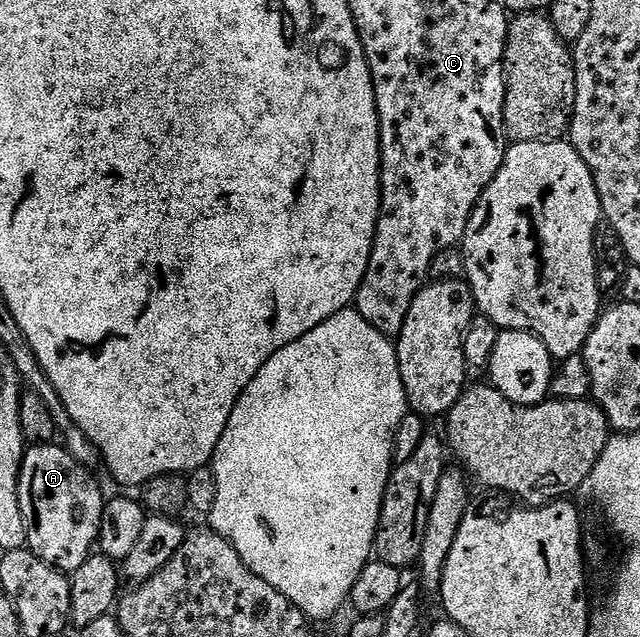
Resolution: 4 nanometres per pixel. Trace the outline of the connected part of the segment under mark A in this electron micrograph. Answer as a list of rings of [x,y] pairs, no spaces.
[[[33,443],[24,450],[17,466],[19,515],[23,515],[25,545],[41,561],[62,571],[72,571],[91,555],[98,540],[102,509],[106,498],[93,482],[86,466],[76,461],[68,449],[49,443]]]

